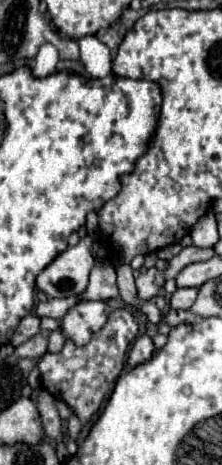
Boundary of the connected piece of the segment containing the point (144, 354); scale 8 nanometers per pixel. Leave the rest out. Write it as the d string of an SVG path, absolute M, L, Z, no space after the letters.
M148 334L140 336L134 340L132 348L130 348L130 354L128 354L128 364L130 366L138 366L146 360L150 360L154 354L154 344L152 344L152 338Z

